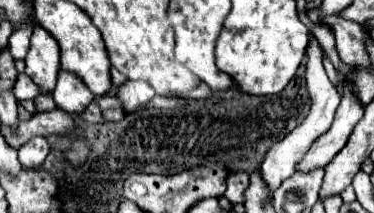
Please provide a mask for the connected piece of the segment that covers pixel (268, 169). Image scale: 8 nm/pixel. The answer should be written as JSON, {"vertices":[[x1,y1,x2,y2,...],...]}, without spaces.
{"vertices":[[310,35,310,45,308,45,308,67,306,67,306,85,308,85,308,91,310,91,310,97,312,97,312,107,310,107,310,113,308,117,304,119,302,125,298,125,294,131,290,131,280,143,272,145,272,149,266,153,266,159,264,159,264,165,260,169,260,175,262,175,262,181,266,183,266,189,270,191,270,197,272,193,278,189,278,185,282,185,282,181,286,181,294,171,296,171,296,165,298,161,302,159,302,155,306,153,306,149,310,149,310,145,330,129,332,125,332,119,334,119,334,113,340,105,340,95,336,91,336,87,332,85,332,81,328,79,326,71,324,71,324,65,322,65,322,51,318,47,318,41]]}

